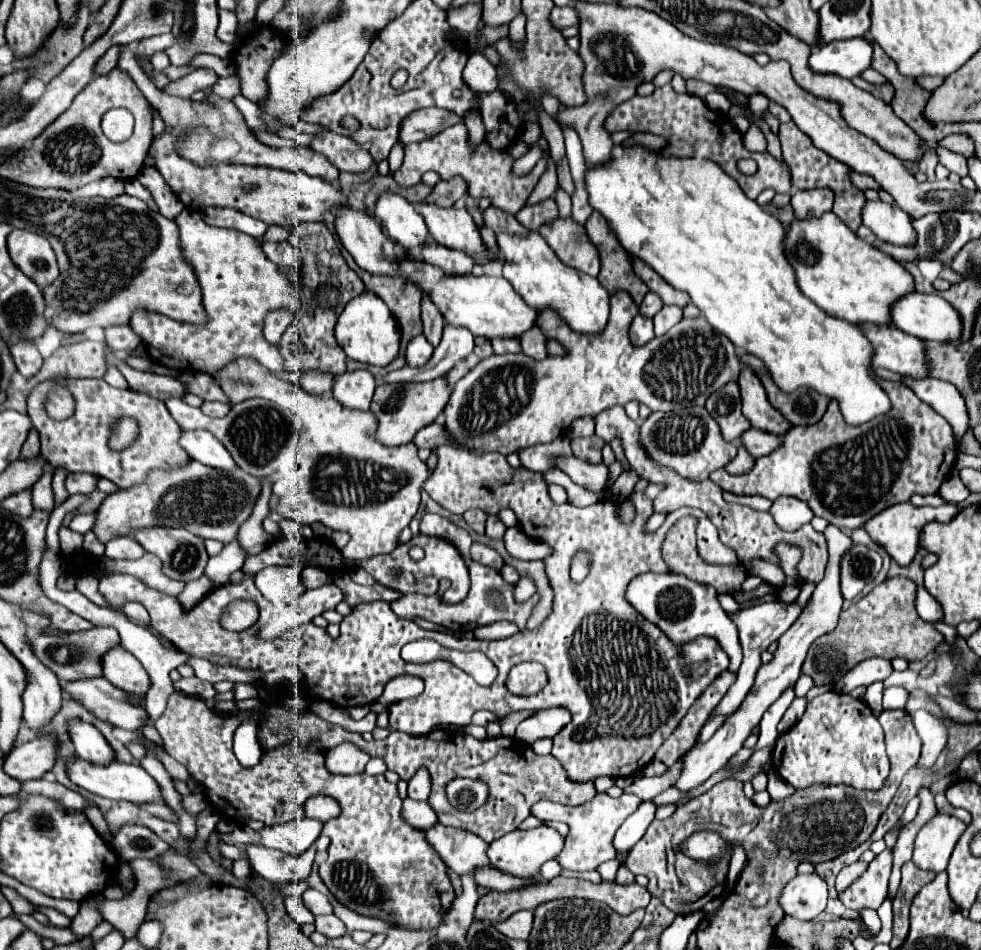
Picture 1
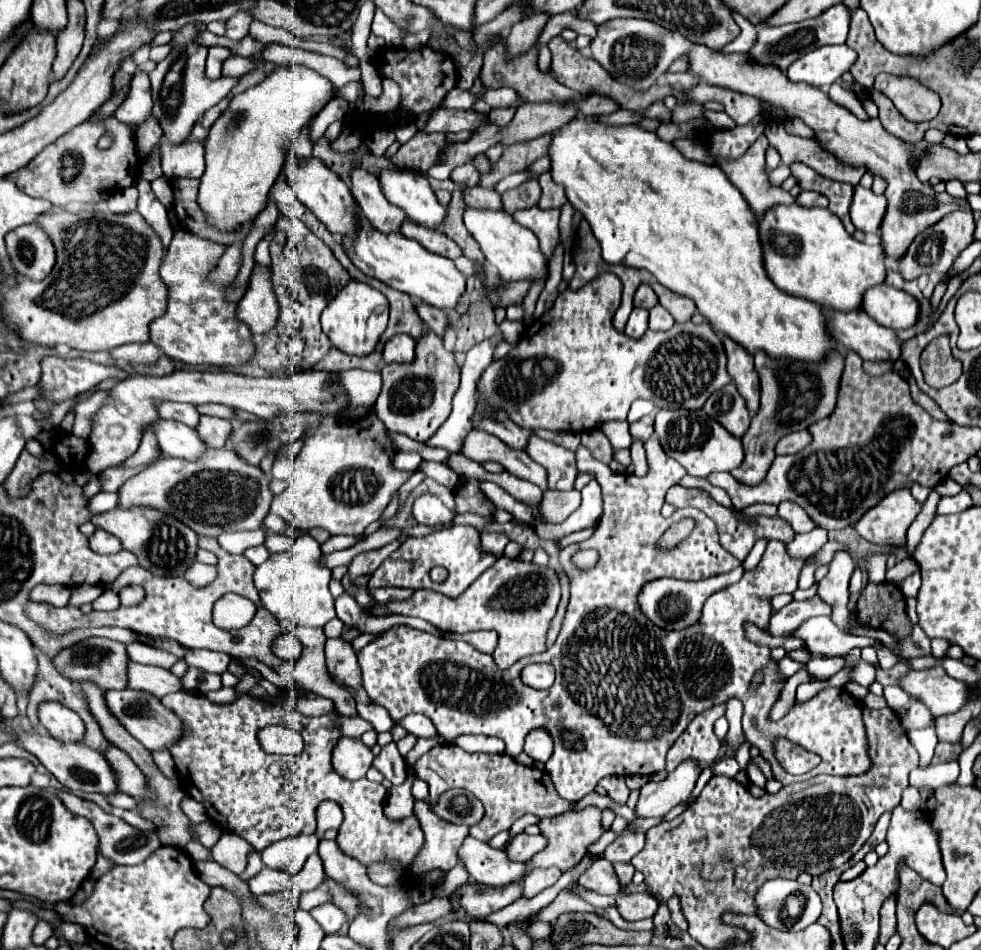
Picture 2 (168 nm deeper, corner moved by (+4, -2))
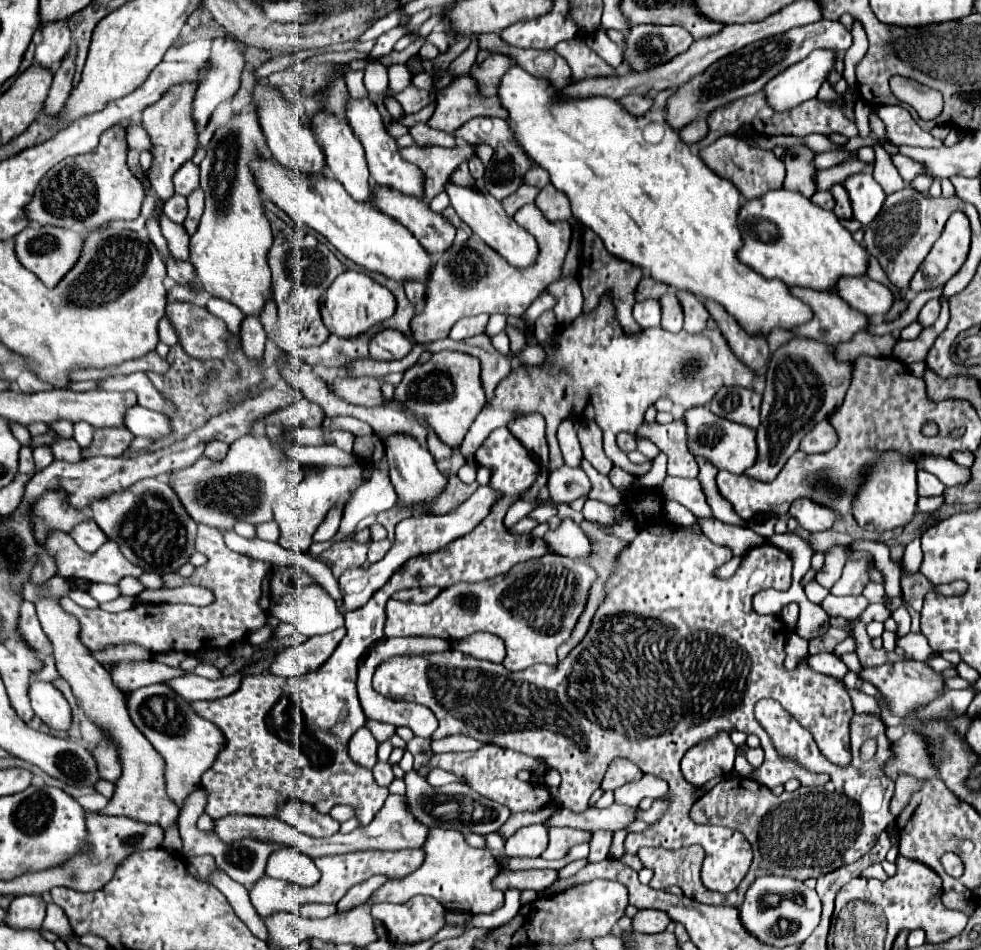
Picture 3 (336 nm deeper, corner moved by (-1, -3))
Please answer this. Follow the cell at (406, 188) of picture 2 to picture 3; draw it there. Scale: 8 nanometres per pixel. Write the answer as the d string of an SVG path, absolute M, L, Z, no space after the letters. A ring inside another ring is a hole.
M350 98L348 100L348 122L350 122L354 134L360 138L360 142L366 150L370 180L374 180L378 186L390 186L392 190L398 190L400 194L424 200L426 196L422 196L422 184L424 184L426 178L424 178L422 170L418 170L418 166L414 166L414 164L400 158L396 140L384 130L382 116L380 116L378 108L374 106L374 102L370 98L364 98L364 100Z

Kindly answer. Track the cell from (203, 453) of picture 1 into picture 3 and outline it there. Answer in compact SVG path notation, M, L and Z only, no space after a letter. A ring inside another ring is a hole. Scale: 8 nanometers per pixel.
M132 406L126 412L126 428L134 434L134 436L142 436L148 440L162 440L166 436L172 434L172 422L154 410L146 410L142 406Z

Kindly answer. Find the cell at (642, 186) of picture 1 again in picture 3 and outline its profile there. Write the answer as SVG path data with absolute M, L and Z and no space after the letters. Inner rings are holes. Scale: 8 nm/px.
M518 66L504 74L498 96L510 114L508 122L518 144L536 164L548 170L550 182L568 196L572 214L602 238L610 254L640 266L652 274L656 282L692 292L704 302L718 302L750 336L766 338L772 328L794 330L812 320L812 310L800 298L792 296L784 282L768 280L738 260L738 250L742 248L742 234L738 230L740 192L732 182L714 174L698 154L680 140L678 132L666 121L665 110L630 116L610 98L560 100L558 90L546 80L534 78ZM651 123L664 128L662 142L658 144L650 144L642 136L642 130Z

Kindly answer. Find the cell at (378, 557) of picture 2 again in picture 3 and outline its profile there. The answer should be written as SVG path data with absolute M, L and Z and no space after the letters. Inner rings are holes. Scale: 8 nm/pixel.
M388 538L386 540L380 540L380 542L372 542L370 544L370 550L368 550L368 562L374 564L374 562L382 560L386 556L386 552L390 550L390 546L392 546L392 542Z

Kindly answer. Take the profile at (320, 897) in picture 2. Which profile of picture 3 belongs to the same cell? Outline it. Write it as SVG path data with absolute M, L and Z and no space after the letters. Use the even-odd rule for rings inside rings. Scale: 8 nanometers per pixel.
M372 876L372 878L368 878L366 882L360 882L360 884L352 886L352 888L346 892L346 896L336 904L336 908L338 908L338 910L346 910L346 908L360 906L360 904L366 902L366 900L370 898L370 894L372 894L378 886L382 886L386 880L388 880L386 876Z

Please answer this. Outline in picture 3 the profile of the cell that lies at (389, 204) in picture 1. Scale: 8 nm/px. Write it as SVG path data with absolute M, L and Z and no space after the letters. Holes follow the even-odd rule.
M320 112L314 118L314 134L318 136L324 154L328 156L328 170L330 176L334 176L352 198L358 198L358 202L372 202L374 194L372 194L372 184L370 184L370 170L366 166L366 156L362 150L362 142L358 142L358 138L354 136L354 132L350 130L350 126L346 122L336 120L334 116L330 116L328 112Z

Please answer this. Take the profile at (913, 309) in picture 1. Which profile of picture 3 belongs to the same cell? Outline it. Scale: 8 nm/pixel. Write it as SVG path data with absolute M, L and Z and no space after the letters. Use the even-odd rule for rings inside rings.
M868 276L840 278L836 294L846 298L846 302L854 310L858 310L870 318L880 318L880 316L888 314L894 304L894 292L890 288L886 288L884 284L870 280Z

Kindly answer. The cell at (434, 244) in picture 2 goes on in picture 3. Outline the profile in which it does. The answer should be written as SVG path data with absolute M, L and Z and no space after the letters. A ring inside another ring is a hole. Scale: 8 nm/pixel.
M376 186L374 204L384 214L390 214L390 218L398 218L398 222L402 222L402 226L406 226L430 254L446 252L452 246L456 228L446 218L432 212L424 200Z

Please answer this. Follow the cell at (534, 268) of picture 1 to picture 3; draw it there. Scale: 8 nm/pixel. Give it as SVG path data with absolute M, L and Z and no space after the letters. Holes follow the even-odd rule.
M454 182L446 184L446 192L450 196L450 204L454 206L456 214L472 228L472 232L478 238L482 238L510 266L514 266L514 268L528 268L528 266L532 266L536 262L536 258L538 258L536 238L528 230L524 230L522 226L518 226L514 222L514 218L504 212L502 204L496 198L492 198L490 194L484 194L480 190L470 190L470 188L456 186Z

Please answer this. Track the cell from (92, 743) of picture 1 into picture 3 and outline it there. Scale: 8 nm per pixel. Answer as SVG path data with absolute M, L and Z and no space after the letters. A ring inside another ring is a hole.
M32 682L30 684L30 700L34 714L54 730L70 730L72 726L72 710L68 700L62 696L58 688L50 682Z

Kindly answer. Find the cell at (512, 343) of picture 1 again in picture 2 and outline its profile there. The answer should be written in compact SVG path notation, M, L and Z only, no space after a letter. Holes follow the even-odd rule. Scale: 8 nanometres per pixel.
M505 319L499 329L503 331L503 337L505 337L507 343L517 343L521 339L521 335L523 335L523 323L521 321Z

